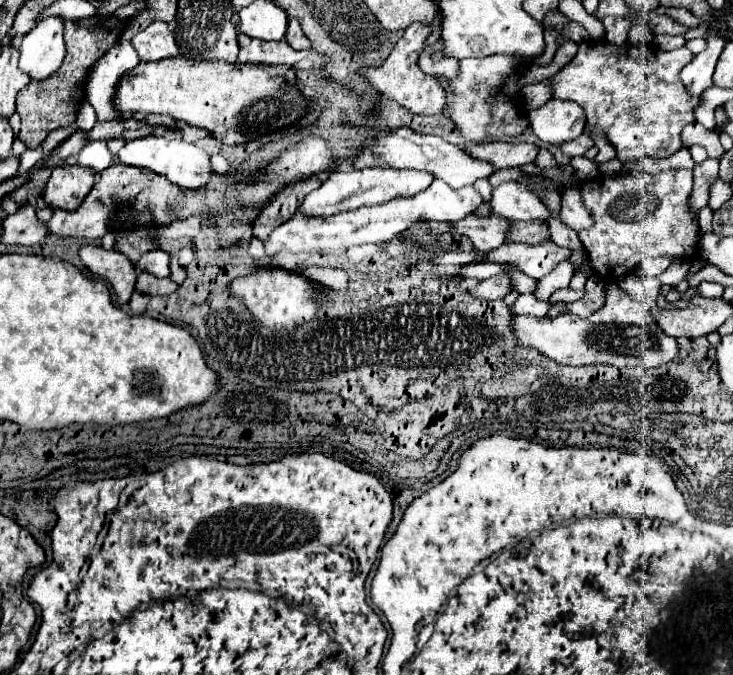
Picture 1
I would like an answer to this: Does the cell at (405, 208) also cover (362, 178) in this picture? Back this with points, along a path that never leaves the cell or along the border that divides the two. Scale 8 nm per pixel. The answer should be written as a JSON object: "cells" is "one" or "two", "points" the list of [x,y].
{"cells":"two","points":[[342,212],[354,211],[364,206],[385,204],[395,199],[414,197],[427,189],[427,187],[430,187],[434,181]]}

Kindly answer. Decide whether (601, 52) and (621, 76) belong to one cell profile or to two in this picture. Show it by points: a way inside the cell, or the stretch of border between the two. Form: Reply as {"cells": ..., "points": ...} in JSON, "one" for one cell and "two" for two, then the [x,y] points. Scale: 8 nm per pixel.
{"cells":"one","points":[[596,77],[607,79]]}

